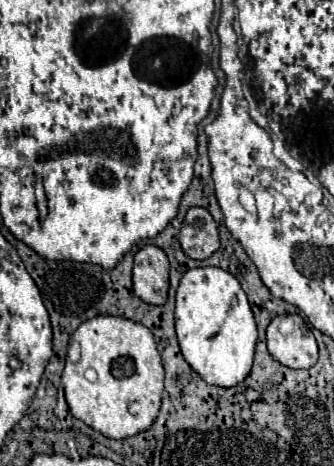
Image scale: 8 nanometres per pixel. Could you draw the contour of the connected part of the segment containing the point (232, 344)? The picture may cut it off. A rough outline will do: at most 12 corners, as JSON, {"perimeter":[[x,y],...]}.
{"perimeter":[[188,270],[184,360],[208,384],[250,374],[258,330],[240,282]]}

